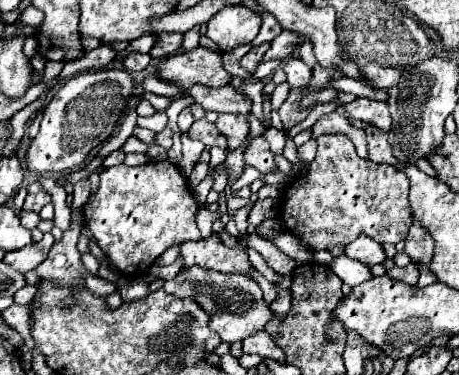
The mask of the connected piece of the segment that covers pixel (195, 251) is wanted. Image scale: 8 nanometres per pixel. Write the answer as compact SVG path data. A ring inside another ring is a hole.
M208 237L200 241L182 243L180 255L184 257L184 267L200 265L204 269L214 269L222 273L242 273L252 277L252 263L248 261L248 253L242 247L226 247L218 237Z

